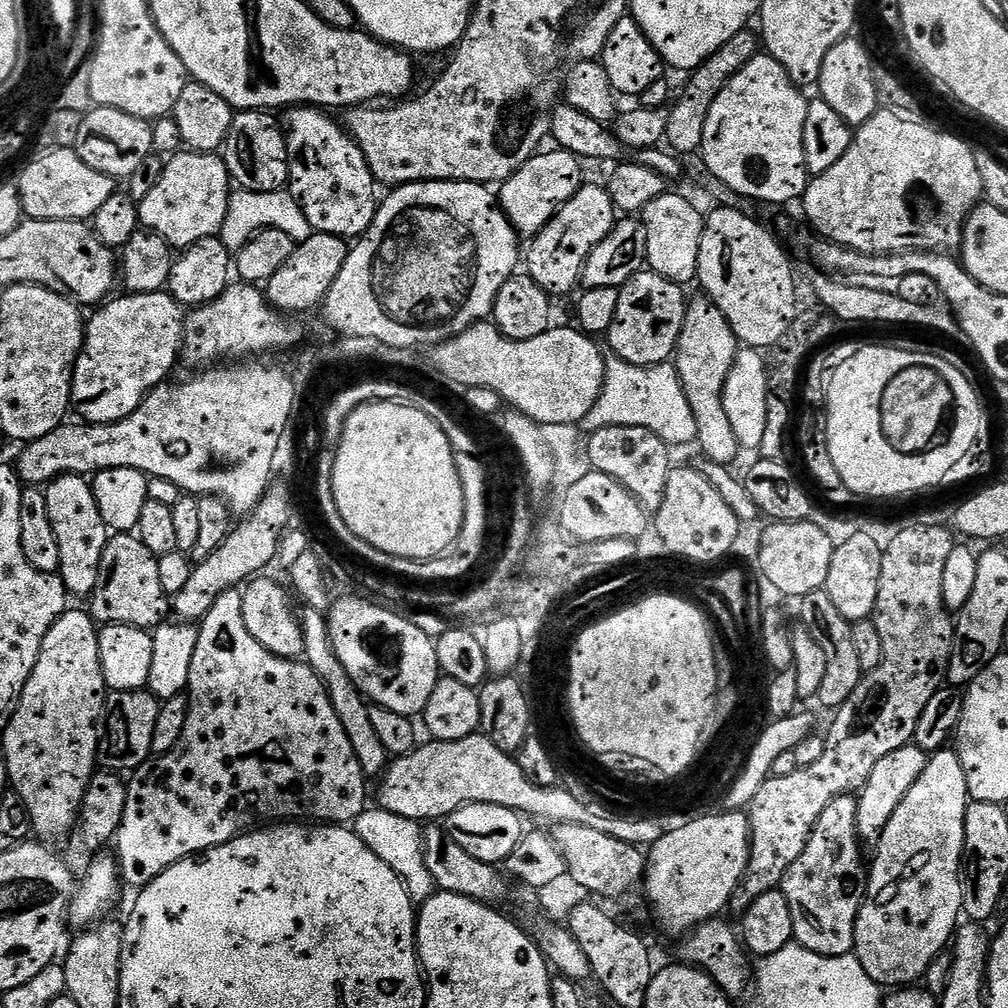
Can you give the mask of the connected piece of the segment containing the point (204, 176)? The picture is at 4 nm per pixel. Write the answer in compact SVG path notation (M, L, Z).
M181 150L165 163L154 190L138 201L141 225L161 236L176 250L183 250L202 238L217 235L224 225L228 209L228 184L230 177L223 155Z

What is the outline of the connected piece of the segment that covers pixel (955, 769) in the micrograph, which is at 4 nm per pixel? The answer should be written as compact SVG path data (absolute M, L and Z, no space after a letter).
M945 750L929 755L922 778L910 786L910 794L898 802L894 818L886 822L880 843L875 845L876 861L871 861L868 890L864 905L856 919L856 947L854 955L862 962L862 970L874 978L881 989L895 990L923 981L928 968L949 947L962 920L964 910L964 823L970 803L966 774L955 751Z

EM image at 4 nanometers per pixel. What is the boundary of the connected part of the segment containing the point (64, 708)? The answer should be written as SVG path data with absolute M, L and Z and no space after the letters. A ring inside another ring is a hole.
M65 610L56 619L54 626L42 642L38 662L30 674L30 682L22 690L18 710L10 726L2 733L4 752L2 758L8 767L8 782L11 791L20 797L26 806L30 828L37 837L52 842L55 836L64 836L68 827L77 823L80 803L97 771L96 747L100 745L98 725L104 715L106 685L102 674L102 662L98 642L98 625L87 611Z

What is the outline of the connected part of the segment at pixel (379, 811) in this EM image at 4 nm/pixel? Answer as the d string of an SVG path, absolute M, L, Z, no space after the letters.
M379 806L365 807L364 813L354 821L354 830L394 874L398 874L404 881L406 890L410 894L413 904L419 906L437 891L434 878L430 878L430 870L426 870L424 858L424 834L421 825L410 818L402 818L398 814L390 814Z

